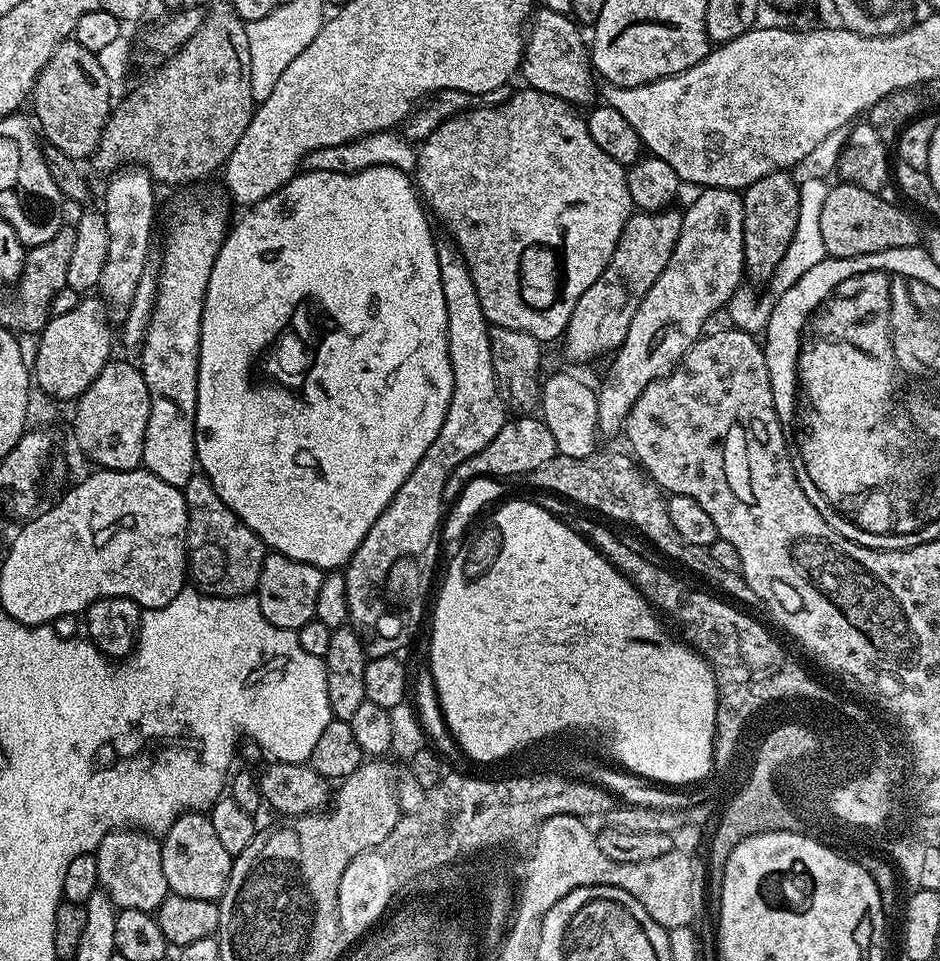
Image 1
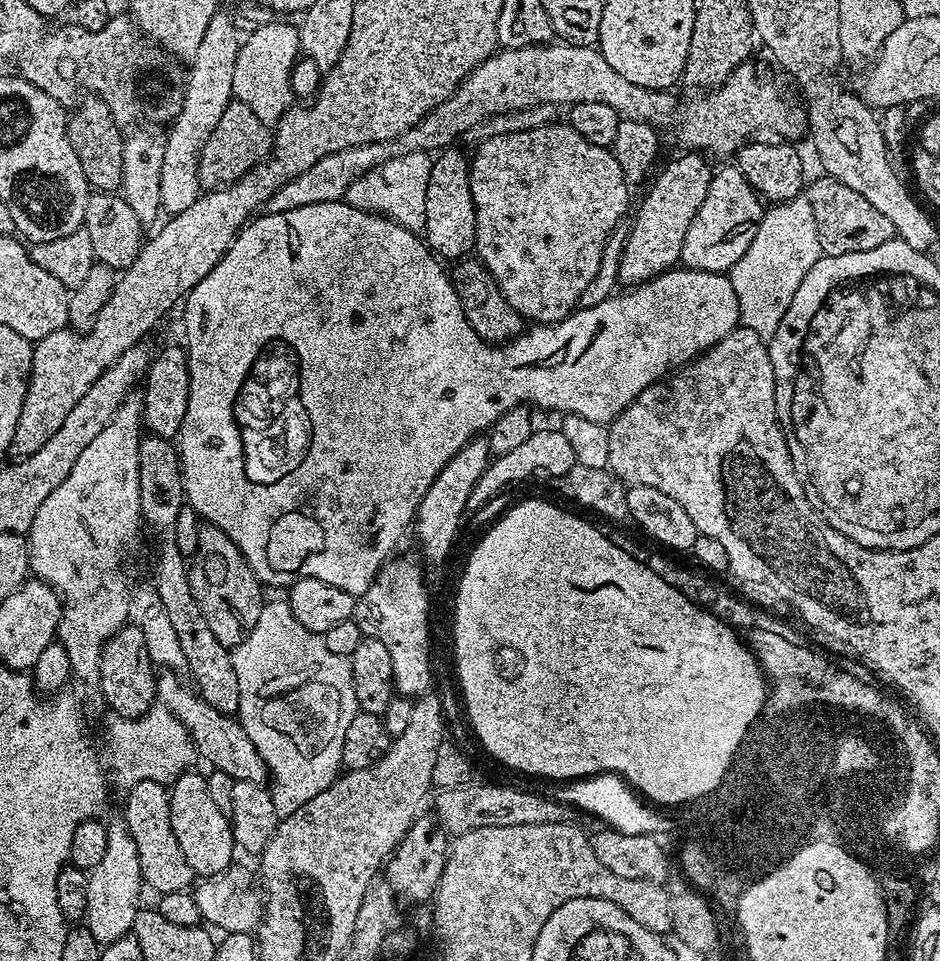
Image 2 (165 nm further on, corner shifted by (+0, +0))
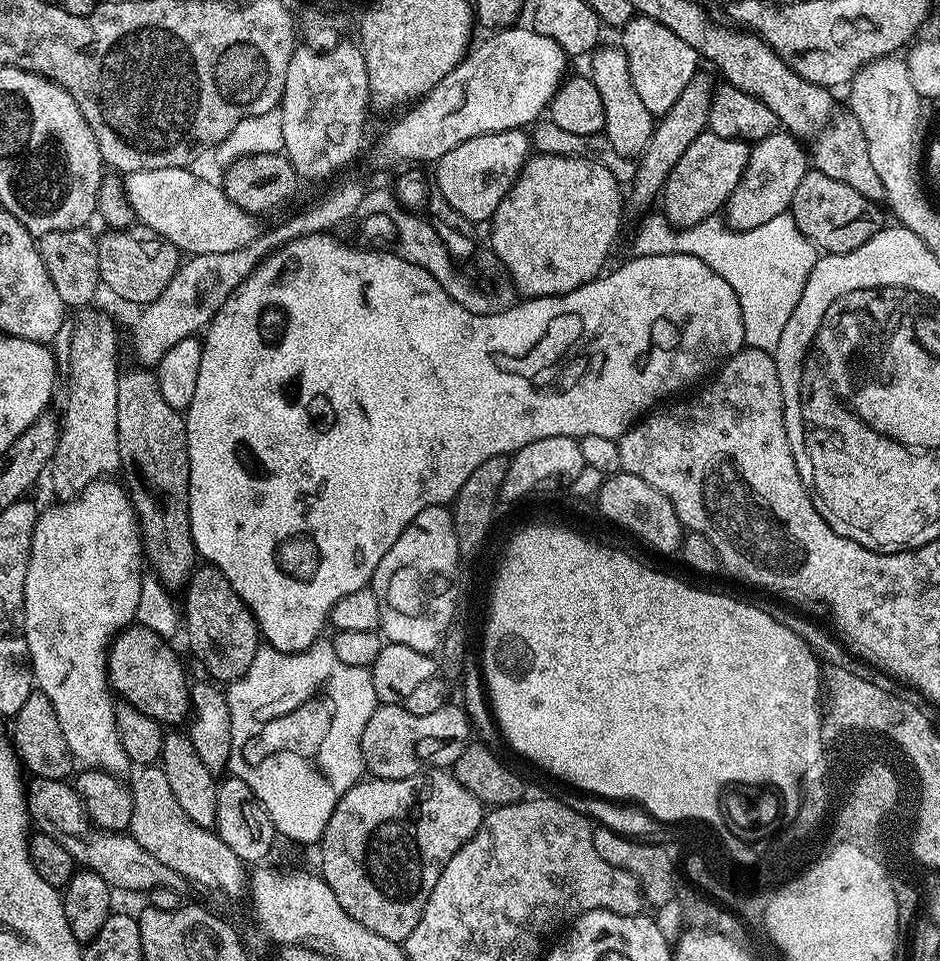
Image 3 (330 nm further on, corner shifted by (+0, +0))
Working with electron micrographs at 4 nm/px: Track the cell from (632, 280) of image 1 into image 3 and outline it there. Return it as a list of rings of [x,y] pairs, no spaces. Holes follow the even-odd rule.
[[[703,131],[690,143],[677,165],[669,172],[662,191],[662,214],[674,228],[689,228],[698,222],[715,217],[734,194],[738,182],[748,165],[750,148],[745,141],[718,138],[718,134]]]

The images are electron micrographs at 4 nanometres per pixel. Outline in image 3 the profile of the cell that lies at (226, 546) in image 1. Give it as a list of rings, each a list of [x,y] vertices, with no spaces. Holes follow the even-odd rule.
[[[200,566],[193,571],[182,596],[182,624],[188,628],[188,636],[192,639],[192,652],[200,659],[200,664],[205,668],[207,675],[213,681],[233,682],[244,676],[254,662],[256,653],[262,644],[259,628],[252,611],[242,602],[242,598],[232,589],[230,582],[217,568],[211,566]]]

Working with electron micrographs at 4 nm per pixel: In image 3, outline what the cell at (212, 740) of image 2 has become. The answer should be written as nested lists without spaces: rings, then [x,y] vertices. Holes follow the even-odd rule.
[[[135,622],[116,633],[108,646],[108,683],[121,701],[154,718],[162,726],[180,726],[189,719],[192,698],[190,695],[190,679],[184,673],[184,664],[180,656],[171,648],[165,637],[154,634],[154,630],[146,630],[146,626]]]

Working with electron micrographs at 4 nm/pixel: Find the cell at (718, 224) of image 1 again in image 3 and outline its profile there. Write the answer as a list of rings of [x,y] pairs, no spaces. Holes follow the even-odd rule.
[[[777,130],[751,145],[746,170],[726,205],[727,227],[737,232],[754,230],[754,226],[762,226],[762,222],[770,222],[770,218],[791,209],[794,190],[810,170],[809,153],[804,153],[800,144],[803,143],[797,137]]]

